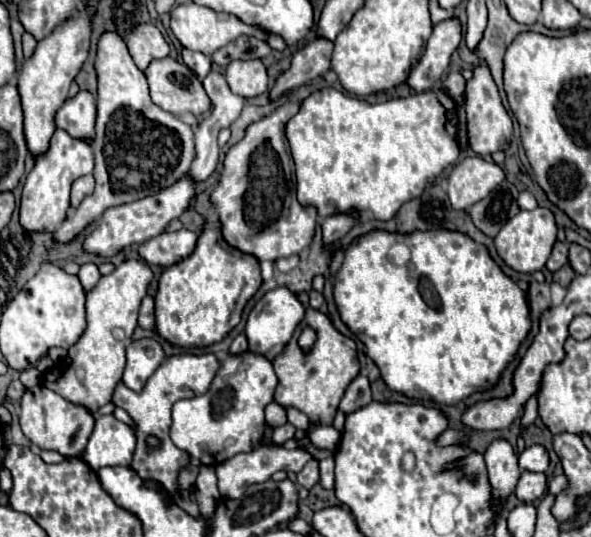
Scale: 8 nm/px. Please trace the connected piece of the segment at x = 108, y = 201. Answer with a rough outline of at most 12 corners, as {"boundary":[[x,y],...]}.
{"boundary":[[116,32],[96,54],[96,188],[56,230],[182,180],[194,128]]}

